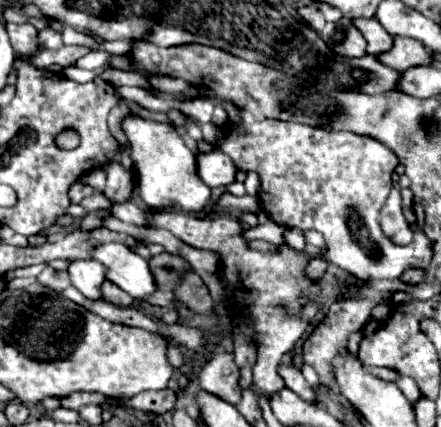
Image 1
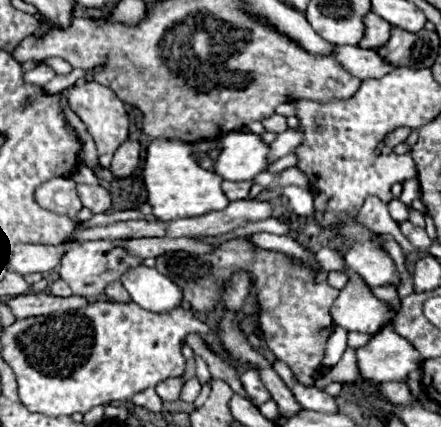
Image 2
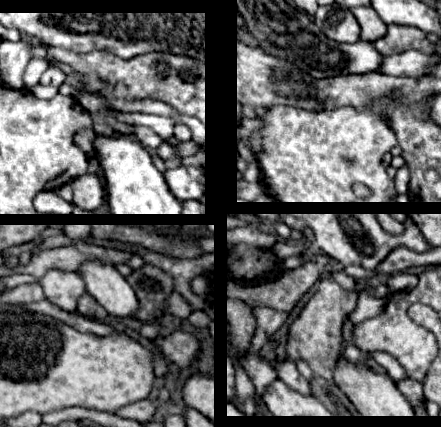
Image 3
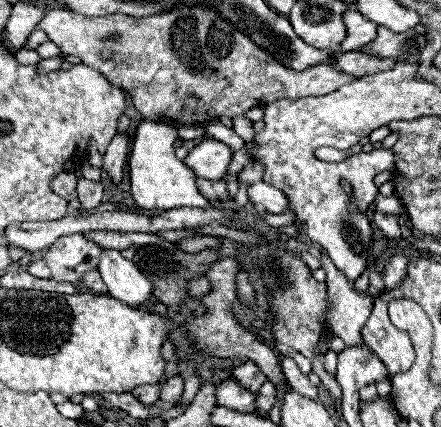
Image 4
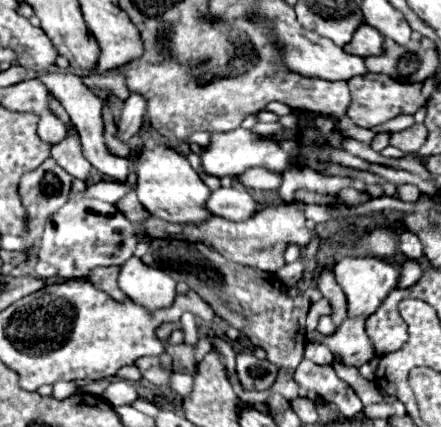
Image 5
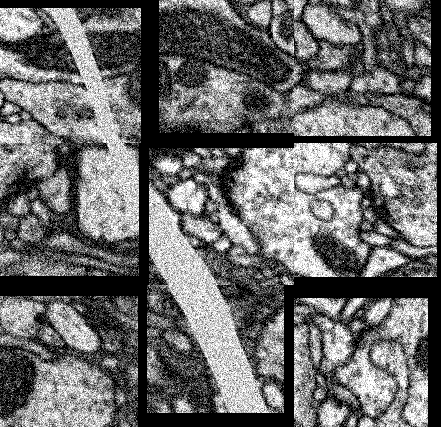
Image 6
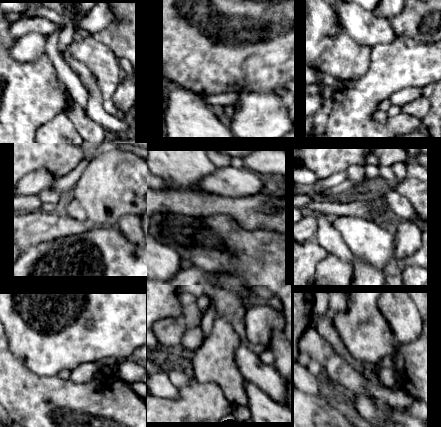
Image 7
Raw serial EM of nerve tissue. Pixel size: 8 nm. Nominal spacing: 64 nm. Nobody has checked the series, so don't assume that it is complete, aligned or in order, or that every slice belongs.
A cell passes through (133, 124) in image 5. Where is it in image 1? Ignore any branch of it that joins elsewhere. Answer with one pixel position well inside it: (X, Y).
(120, 183)

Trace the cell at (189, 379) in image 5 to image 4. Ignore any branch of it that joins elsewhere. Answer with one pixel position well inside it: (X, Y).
(171, 391)

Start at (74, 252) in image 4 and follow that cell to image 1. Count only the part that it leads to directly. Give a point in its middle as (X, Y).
(86, 275)

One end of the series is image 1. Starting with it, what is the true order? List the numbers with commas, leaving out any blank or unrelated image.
1, 3, 6, 4, 2, 7, 5

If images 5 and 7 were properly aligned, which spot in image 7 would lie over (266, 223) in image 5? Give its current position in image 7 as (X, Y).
(276, 198)

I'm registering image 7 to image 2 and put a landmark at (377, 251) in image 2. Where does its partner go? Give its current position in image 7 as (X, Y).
(358, 215)

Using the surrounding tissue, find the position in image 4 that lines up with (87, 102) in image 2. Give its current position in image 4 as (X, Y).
(82, 87)

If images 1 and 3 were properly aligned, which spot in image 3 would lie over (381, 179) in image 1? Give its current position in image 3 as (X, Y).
(377, 165)

